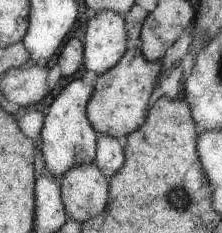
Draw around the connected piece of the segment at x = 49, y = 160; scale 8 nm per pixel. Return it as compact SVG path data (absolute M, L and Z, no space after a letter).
M73 80L61 90L59 96L49 106L49 114L45 118L41 130L41 144L45 168L55 176L63 177L73 166L91 164L96 159L96 144L99 134L88 120L87 107L92 99L94 87L81 80Z

